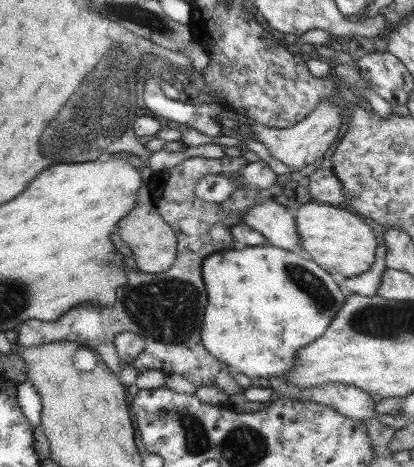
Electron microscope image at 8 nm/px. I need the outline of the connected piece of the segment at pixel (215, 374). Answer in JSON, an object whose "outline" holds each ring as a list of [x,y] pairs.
{"outline":[[[224,155],[218,159],[190,157],[174,168],[156,171],[149,178],[147,187],[158,216],[173,230],[176,239],[174,262],[163,273],[148,274],[137,268],[123,266],[126,280],[115,288],[115,301],[106,308],[110,320],[109,332],[100,336],[92,345],[100,360],[115,374],[123,369],[121,358],[112,344],[112,334],[132,332],[144,342],[144,350],[130,362],[137,372],[158,370],[166,375],[181,374],[194,386],[215,386],[227,395],[242,393],[244,389],[232,379],[232,368],[216,360],[203,348],[200,334],[207,305],[207,294],[200,277],[199,266],[210,253],[222,252],[236,247],[229,228],[241,221],[243,212],[258,204],[258,190],[236,187],[220,204],[206,204],[194,195],[193,182],[205,174],[221,174],[235,178],[239,168],[247,165],[242,157]]]}

